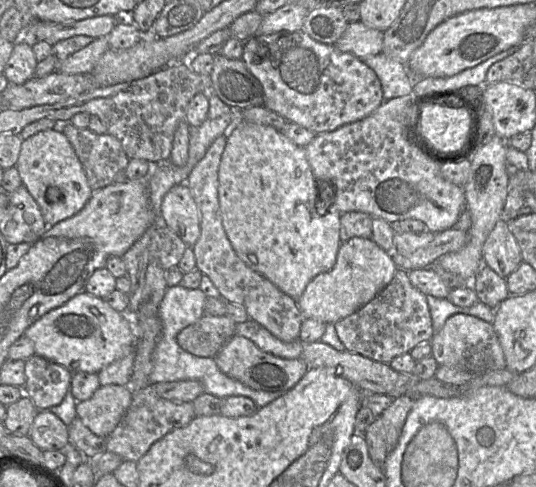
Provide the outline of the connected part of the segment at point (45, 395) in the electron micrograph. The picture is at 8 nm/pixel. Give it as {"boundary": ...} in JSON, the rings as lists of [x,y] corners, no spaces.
{"boundary":[[[33,355],[25,361],[23,392],[38,410],[59,405],[70,389],[72,372],[51,360]]]}

